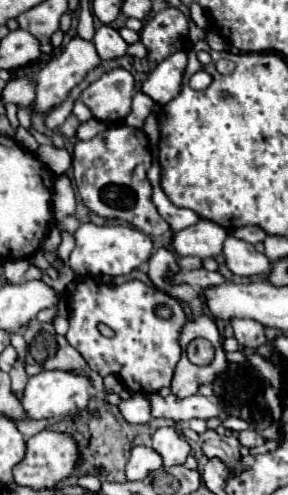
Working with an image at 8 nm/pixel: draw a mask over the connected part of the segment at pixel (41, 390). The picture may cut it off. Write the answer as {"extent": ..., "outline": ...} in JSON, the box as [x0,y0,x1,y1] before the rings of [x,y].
{"extent":[18,370,92,420],"outline":[[[62,370],[40,372],[40,374],[28,378],[22,398],[18,398],[18,400],[20,400],[28,420],[60,418],[60,416],[66,416],[68,412],[86,408],[86,404],[90,400],[90,384],[92,382],[88,376],[80,376],[80,374],[72,374],[72,372],[62,372]]]}

